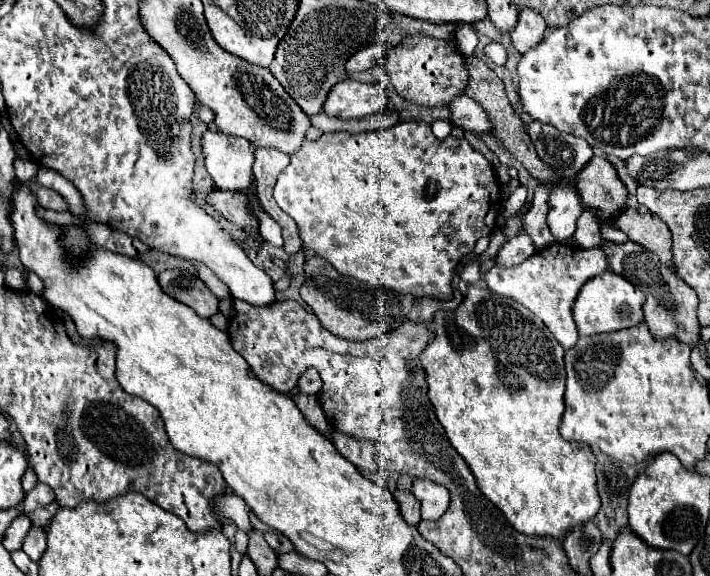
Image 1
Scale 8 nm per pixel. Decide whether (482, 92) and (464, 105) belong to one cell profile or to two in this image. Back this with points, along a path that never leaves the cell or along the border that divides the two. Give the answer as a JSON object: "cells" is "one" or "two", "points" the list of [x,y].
{"cells":"two","points":[[464,93],[471,95],[471,98],[474,98],[483,107],[491,121],[495,123],[495,129],[490,131],[490,133]]}

